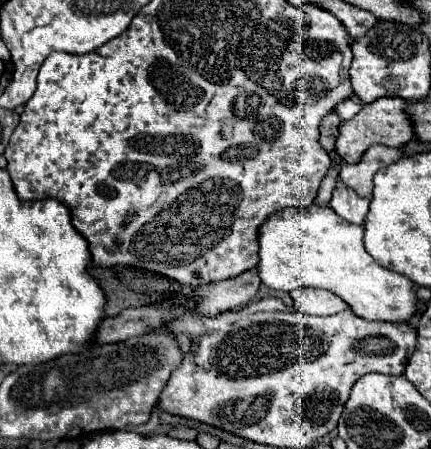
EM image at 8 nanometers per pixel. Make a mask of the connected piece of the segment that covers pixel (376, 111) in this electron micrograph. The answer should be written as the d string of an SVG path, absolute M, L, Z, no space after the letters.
M385 96L385 98L377 98L371 104L365 104L361 112L353 116L351 120L341 120L337 142L335 142L335 152L337 156L341 156L345 164L357 164L371 144L385 144L389 148L397 148L397 146L411 142L413 136L415 136L413 124L409 116L405 114L405 100Z

